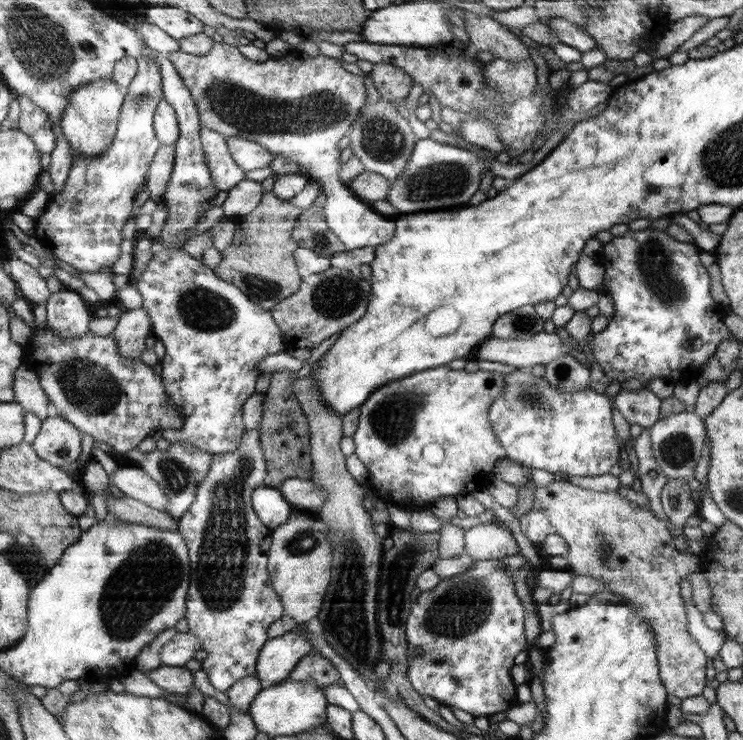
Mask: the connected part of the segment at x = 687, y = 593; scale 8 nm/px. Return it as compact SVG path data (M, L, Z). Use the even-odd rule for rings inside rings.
M687 576L680 581L680 588L682 588L682 598L684 598L688 632L707 654L707 657L713 660L718 656L726 634L724 630L714 630L706 625L702 617L703 612L700 612L694 604L692 585Z

